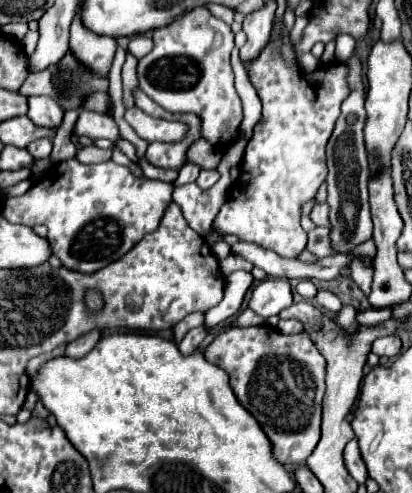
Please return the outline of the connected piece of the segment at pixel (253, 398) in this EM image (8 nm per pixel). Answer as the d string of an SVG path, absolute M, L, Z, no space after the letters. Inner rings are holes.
M272 326L228 328L204 352L206 360L226 370L240 404L258 420L280 464L304 464L320 440L326 360L308 332L286 336Z

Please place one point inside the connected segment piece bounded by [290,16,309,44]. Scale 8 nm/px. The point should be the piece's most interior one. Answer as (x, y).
(300, 23)

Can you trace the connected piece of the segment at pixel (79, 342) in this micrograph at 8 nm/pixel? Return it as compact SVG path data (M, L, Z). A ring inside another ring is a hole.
M88 332L84 336L78 336L76 340L72 340L72 344L66 346L66 356L84 356L84 354L88 354L96 346L100 336L102 336L102 332Z

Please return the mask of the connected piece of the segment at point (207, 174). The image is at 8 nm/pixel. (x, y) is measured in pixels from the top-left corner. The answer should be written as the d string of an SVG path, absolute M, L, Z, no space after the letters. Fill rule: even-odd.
M214 168L214 170L200 170L200 176L196 180L196 184L202 188L202 190L208 190L212 188L220 178L220 172Z

